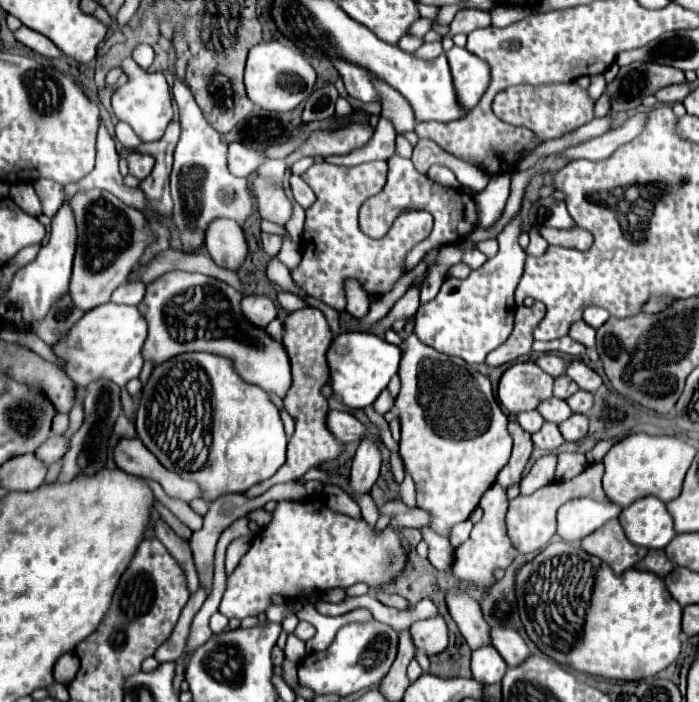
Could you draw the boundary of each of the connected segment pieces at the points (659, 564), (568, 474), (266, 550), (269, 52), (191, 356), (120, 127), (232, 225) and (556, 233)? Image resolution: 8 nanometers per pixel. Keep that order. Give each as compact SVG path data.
M648 550L646 558L640 560L634 568L636 570L648 570L648 572L654 572L656 576L664 578L674 568L674 564L666 558L664 550Z
M560 452L558 454L558 468L556 468L556 480L568 480L580 474L586 468L586 458L580 452Z
M322 494L308 496L302 502L278 502L272 522L266 526L266 530L258 532L258 536L252 540L250 550L240 558L236 570L232 576L228 576L226 592L220 602L220 614L226 618L238 618L244 620L246 616L260 616L266 612L266 608L272 604L272 596L278 594L282 598L292 600L300 594L307 592L326 592L330 588L348 588L352 584L364 582L368 584L370 592L378 592L384 584L394 582L402 570L406 568L408 554L402 548L402 536L400 530L394 526L386 526L380 532L376 526L370 526L364 518L356 520L346 514L334 512L326 506L326 500Z
M260 42L256 44L246 62L244 72L244 86L248 98L268 110L268 112L290 112L300 102L304 102L314 88L316 72L310 66L310 62L304 58L304 54L294 44L280 44L280 42Z
M188 352L184 353L184 358L208 370L211 381L212 443L204 470L196 474L196 482L202 488L202 500L214 502L216 498L230 492L246 492L254 484L270 478L286 460L286 434L278 416L278 408L270 402L262 388L246 384L234 372L228 358L208 352Z
M118 122L114 132L116 132L116 140L126 148L136 148L140 144L140 138L134 134L134 130L126 122Z
M218 218L208 226L206 234L206 248L212 260L218 266L238 270L246 258L246 240L242 228L236 222L228 222L228 218Z
M574 226L574 230L552 230L552 228L540 228L542 238L549 245L559 245L577 250L587 250L593 244L593 236L588 231Z

